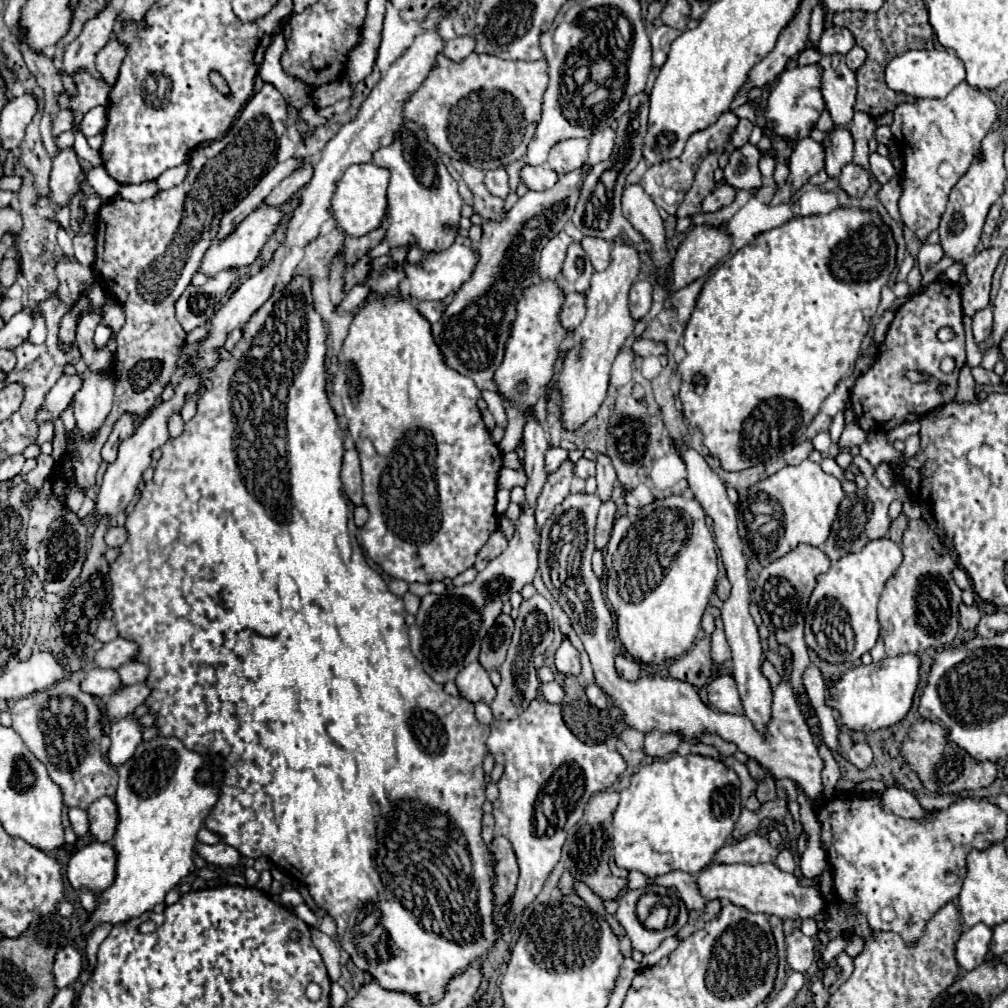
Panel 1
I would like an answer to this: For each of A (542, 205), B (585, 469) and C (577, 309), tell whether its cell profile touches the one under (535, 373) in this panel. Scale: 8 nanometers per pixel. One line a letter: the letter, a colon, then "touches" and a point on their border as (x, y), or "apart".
A: touches (510, 335)
B: apart
C: touches (557, 320)

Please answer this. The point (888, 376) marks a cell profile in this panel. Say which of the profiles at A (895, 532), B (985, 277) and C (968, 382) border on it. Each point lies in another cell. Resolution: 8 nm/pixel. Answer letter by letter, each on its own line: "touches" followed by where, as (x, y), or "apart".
A: apart
B: touches (961, 301)
C: touches (957, 382)

